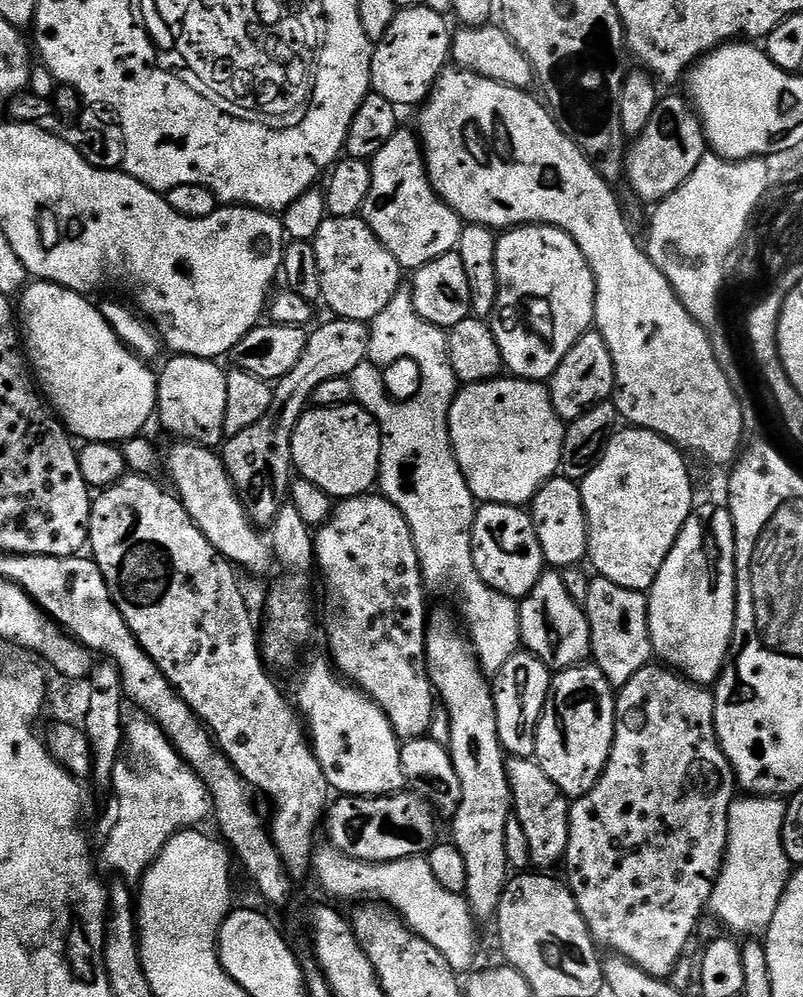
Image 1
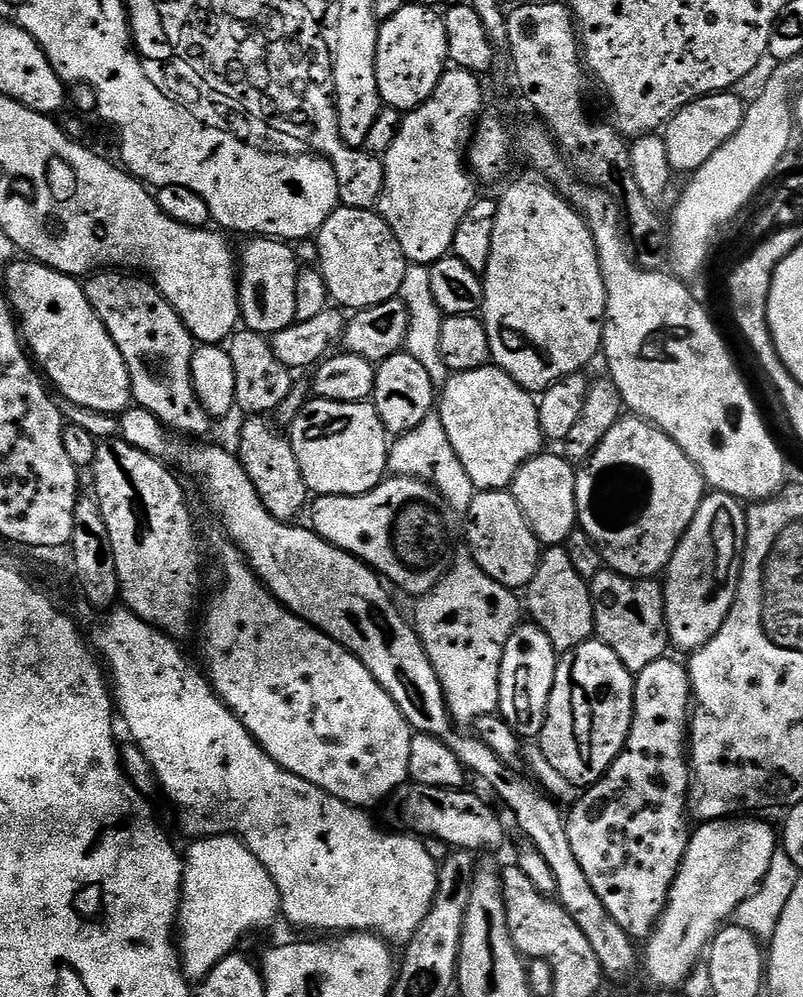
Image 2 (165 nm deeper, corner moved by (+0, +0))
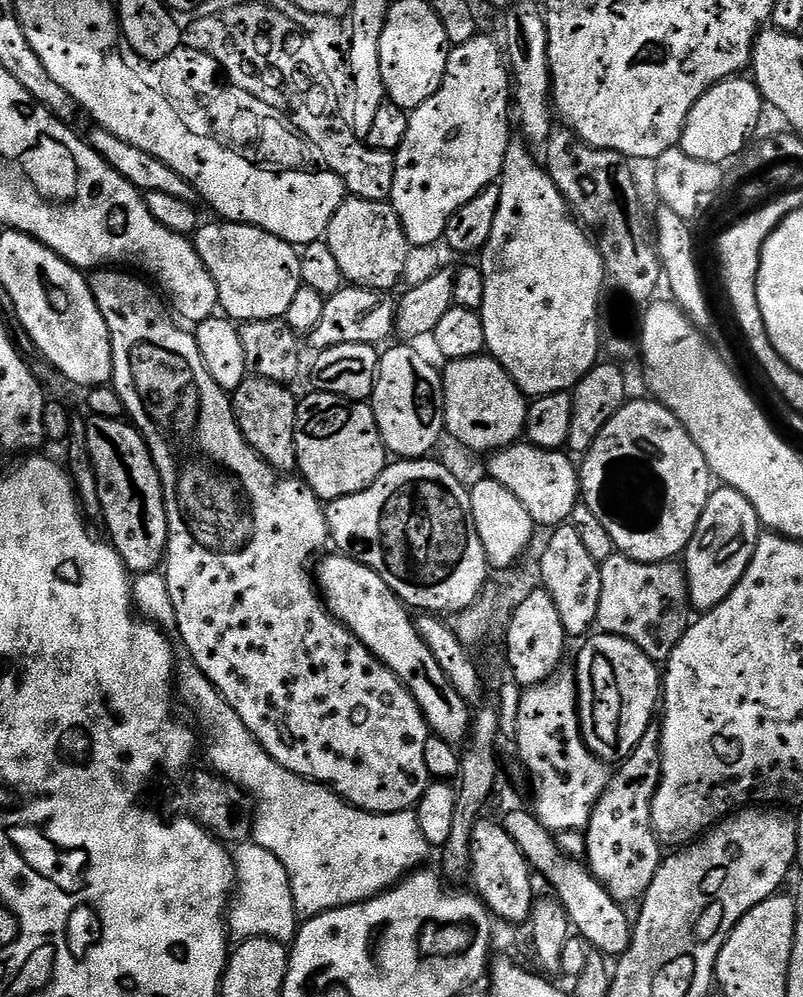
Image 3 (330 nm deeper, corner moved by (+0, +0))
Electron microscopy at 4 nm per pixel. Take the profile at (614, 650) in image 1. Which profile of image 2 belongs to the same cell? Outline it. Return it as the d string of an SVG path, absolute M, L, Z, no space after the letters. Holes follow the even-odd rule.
M601 570L590 581L592 609L596 623L595 635L634 674L650 662L661 659L669 651L670 641L664 627L664 589L655 579L631 580L611 570Z

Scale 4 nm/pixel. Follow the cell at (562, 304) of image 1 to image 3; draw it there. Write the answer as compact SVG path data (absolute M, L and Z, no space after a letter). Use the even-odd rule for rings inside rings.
M513 138L508 143L506 158L500 171L500 197L498 198L498 214L494 214L494 227L490 230L490 238L486 246L478 254L478 267L482 270L486 282L486 294L482 298L482 306L478 309L482 318L482 330L486 330L486 352L493 360L500 363L510 374L510 378L524 393L525 397L535 398L567 392L575 388L577 382L589 372L601 359L602 345L600 343L599 298L603 286L604 260L600 256L595 243L587 231L578 223L573 211L569 208L566 198L554 186L547 167L532 157L533 149L523 139Z

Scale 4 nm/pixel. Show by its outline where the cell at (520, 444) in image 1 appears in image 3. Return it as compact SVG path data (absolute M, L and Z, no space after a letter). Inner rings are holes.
M487 354L443 365L444 427L464 448L491 454L517 443L525 435L529 401L510 374Z

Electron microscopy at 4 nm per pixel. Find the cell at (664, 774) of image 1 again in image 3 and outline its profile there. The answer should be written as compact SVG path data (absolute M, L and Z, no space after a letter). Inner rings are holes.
M649 730L638 747L617 767L620 769L609 779L608 787L592 808L592 817L584 832L584 851L588 871L614 899L621 902L639 901L643 897L648 891L650 882L654 882L654 874L662 859L662 845L656 839L656 833L652 831L652 795L659 779L659 755L660 733Z

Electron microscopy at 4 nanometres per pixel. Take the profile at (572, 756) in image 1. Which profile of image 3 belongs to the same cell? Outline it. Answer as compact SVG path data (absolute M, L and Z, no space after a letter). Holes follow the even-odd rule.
M592 634L583 641L576 656L576 709L580 712L580 734L584 745L605 762L623 762L638 747L642 738L653 727L652 715L657 715L662 700L662 672L657 661L642 654L634 642L607 634Z

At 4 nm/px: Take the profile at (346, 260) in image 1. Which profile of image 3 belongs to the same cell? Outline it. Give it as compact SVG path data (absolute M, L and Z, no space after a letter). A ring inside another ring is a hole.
M357 196L346 198L342 206L338 206L334 218L330 218L326 241L331 253L334 254L335 261L338 262L343 279L349 285L357 288L392 290L396 283L399 285L403 281L410 245L402 230L402 222L392 209L391 203L382 200L363 200Z

